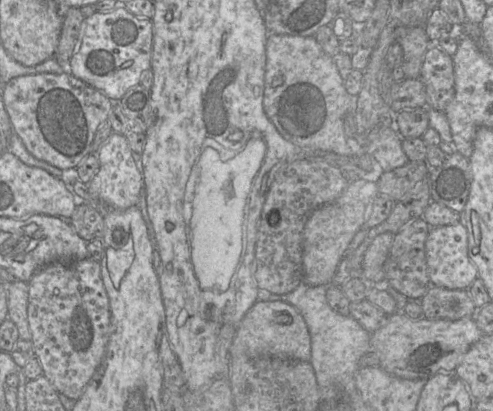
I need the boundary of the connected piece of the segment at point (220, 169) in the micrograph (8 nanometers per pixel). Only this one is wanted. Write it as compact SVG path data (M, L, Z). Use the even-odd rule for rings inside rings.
M254 133L245 144L244 148L239 150L236 155L228 161L222 161L219 155L219 152L215 150L213 147L205 147L202 149L201 153L198 156L198 165L200 168L200 176L197 183L195 196L193 200L192 206L192 216L189 222L189 233L190 233L190 256L191 262L193 264L194 272L196 278L199 282L200 288L202 290L211 289L215 292L224 292L229 287L231 278L235 272L236 266L241 257L243 248L244 248L244 239L243 239L243 222L244 222L244 208L246 206L247 197L252 187L252 182L257 172L259 171L261 164L263 162L264 156L266 152L266 144L263 138L259 133Z

